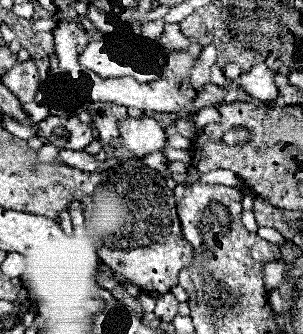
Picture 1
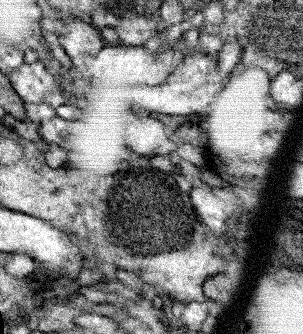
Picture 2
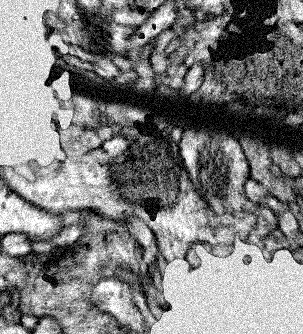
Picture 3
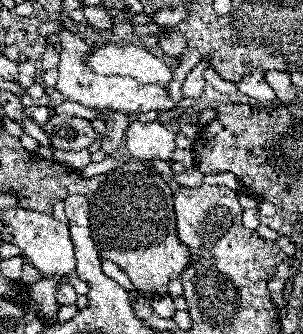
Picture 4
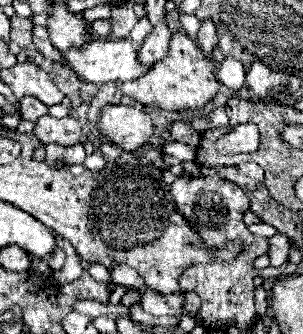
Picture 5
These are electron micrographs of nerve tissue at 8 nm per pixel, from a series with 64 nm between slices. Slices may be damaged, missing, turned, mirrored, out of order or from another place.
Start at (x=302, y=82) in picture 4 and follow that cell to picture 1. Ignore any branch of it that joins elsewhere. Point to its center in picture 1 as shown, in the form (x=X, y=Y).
(x=302, y=82)

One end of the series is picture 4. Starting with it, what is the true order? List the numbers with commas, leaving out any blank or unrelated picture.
4, 1, 2, 5, 3

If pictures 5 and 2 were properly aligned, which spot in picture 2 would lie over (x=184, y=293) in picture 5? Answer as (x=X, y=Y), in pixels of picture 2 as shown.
(x=208, y=300)

